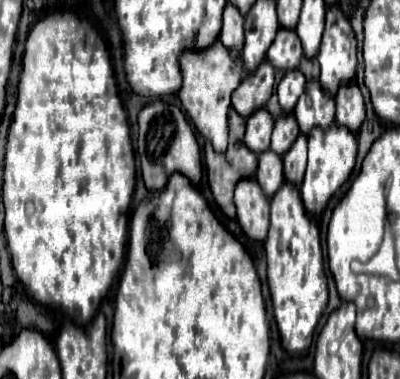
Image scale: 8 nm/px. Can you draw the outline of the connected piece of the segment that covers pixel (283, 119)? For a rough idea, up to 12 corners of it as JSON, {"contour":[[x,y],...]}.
{"contour":[[294,114],[274,122],[272,150],[282,156],[298,136]]}

